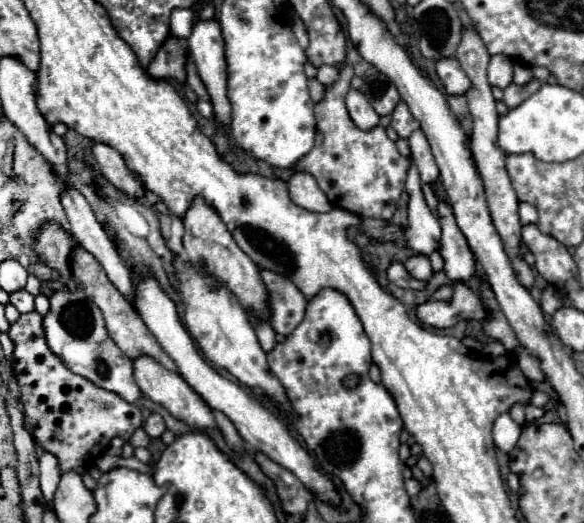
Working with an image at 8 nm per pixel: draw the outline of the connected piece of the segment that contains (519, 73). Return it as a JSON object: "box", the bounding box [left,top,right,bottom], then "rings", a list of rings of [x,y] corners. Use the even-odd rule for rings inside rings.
{"box":[513,64,533,86],"rings":[[[515,64],[515,66],[513,66],[513,82],[515,82],[515,84],[523,86],[523,84],[527,84],[531,78],[533,78],[533,74],[531,74],[531,68],[529,68],[529,66],[525,66],[525,64]]]}

